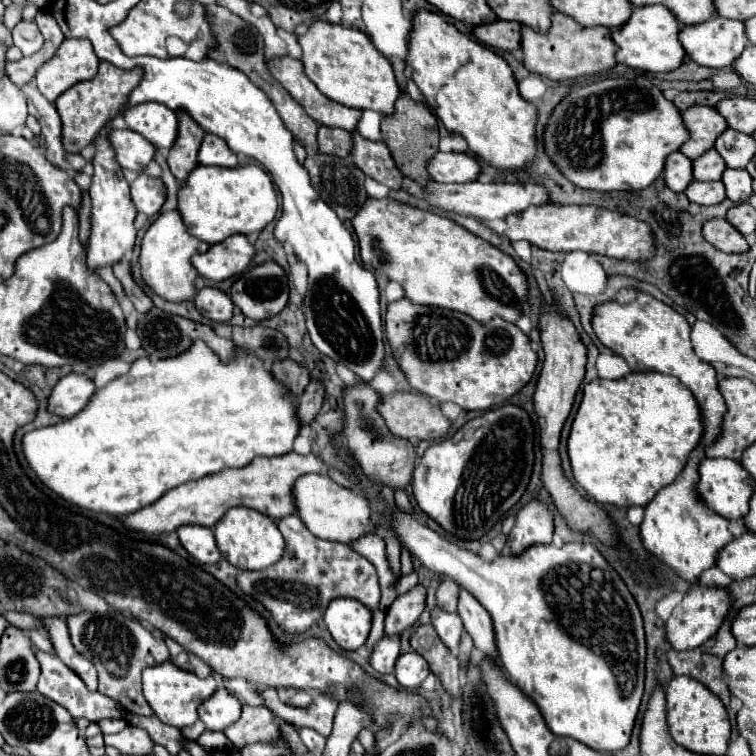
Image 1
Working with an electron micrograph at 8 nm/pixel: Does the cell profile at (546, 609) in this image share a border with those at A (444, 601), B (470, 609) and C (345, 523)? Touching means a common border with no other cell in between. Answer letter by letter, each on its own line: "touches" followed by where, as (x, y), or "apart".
A: touches (453, 580)
B: touches (491, 619)
C: touches (369, 508)

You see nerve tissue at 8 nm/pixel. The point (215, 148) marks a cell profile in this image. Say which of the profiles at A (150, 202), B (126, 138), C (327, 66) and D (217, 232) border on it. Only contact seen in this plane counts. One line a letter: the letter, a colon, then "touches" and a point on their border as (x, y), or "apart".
A: apart
B: apart
C: apart
D: touches (218, 166)

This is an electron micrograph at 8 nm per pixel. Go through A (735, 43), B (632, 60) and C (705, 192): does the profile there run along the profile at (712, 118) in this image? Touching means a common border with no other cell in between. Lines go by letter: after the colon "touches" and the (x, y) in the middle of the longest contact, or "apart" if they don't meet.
A: apart
B: apart
C: apart

